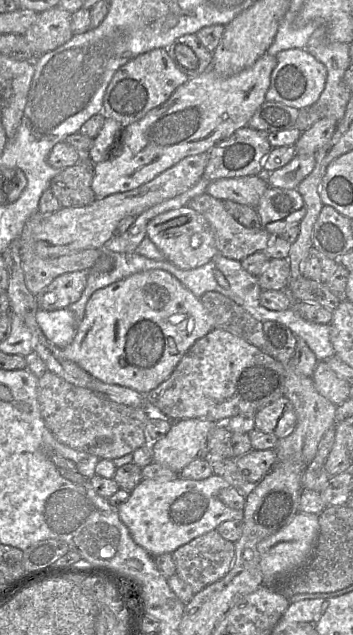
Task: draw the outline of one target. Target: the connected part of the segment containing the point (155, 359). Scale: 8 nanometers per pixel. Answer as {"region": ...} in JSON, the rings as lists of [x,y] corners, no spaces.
{"region":[[[152,269],[134,273],[96,290],[86,304],[84,317],[77,326],[74,339],[61,349],[61,353],[65,359],[76,363],[104,383],[147,394],[164,382],[192,345],[212,329],[213,319],[201,298],[197,298],[171,273]]]}

